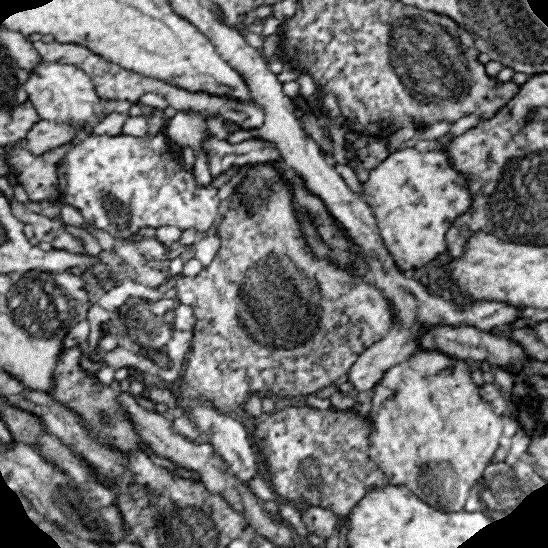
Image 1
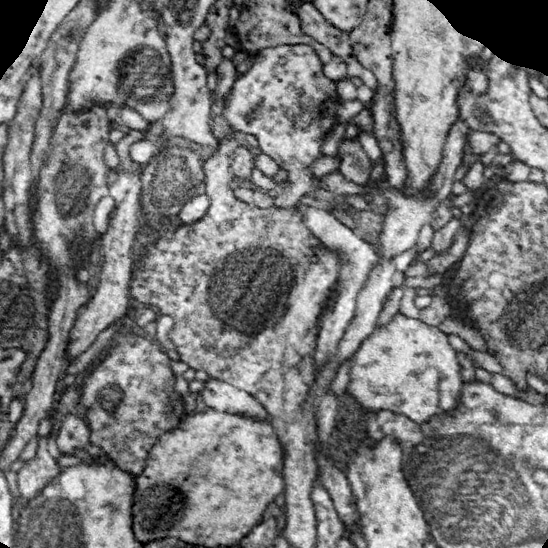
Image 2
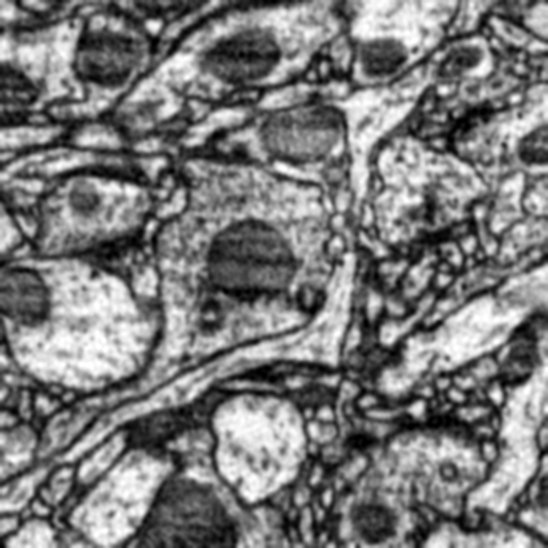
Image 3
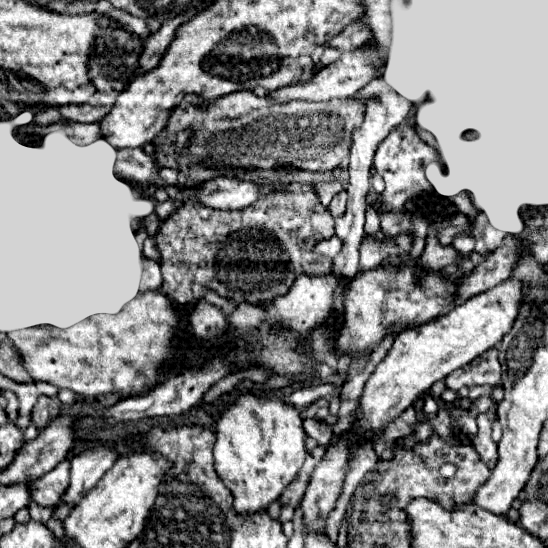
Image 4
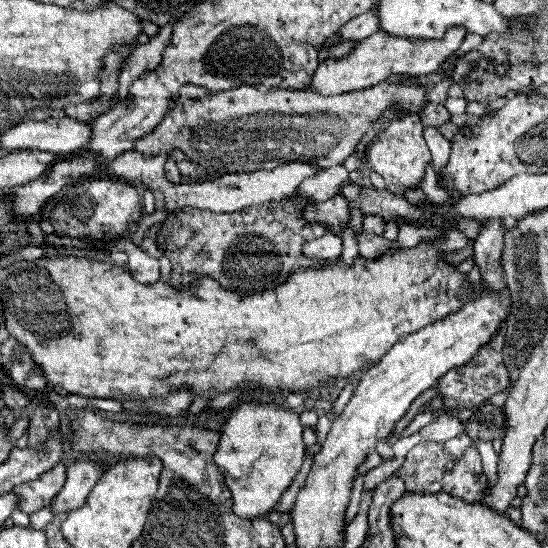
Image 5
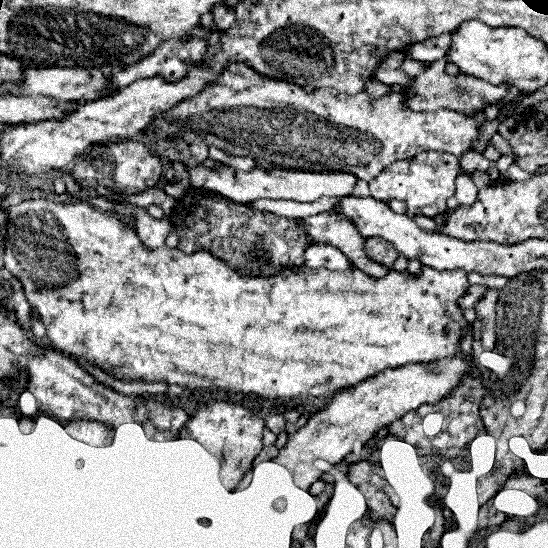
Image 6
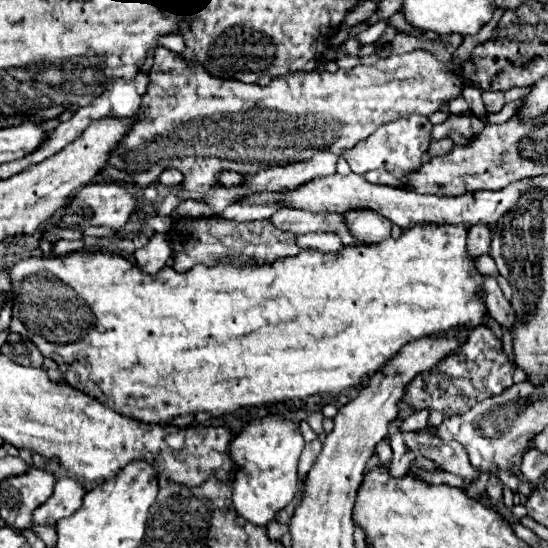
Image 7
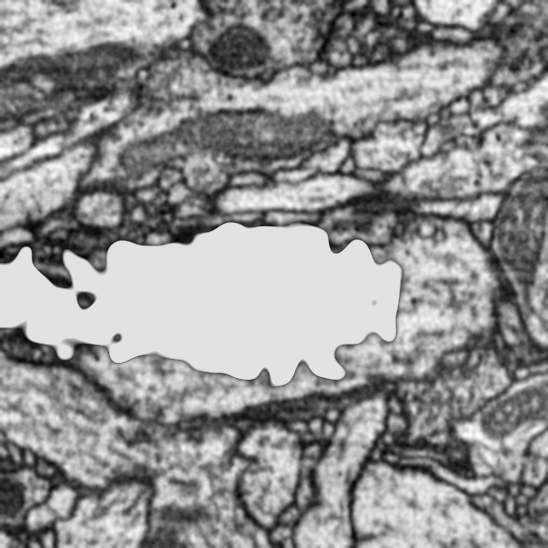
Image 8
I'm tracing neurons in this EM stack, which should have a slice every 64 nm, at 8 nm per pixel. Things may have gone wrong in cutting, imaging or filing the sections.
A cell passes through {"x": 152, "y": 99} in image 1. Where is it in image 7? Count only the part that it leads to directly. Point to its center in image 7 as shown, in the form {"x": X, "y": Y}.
{"x": 509, "y": 153}

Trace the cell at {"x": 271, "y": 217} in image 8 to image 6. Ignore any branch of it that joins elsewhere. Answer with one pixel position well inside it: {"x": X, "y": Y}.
{"x": 327, "y": 228}

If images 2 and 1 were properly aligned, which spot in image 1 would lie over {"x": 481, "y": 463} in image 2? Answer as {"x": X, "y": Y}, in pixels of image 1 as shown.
{"x": 535, "y": 173}

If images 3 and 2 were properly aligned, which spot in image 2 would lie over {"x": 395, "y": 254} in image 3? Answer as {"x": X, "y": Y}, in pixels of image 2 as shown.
{"x": 318, "y": 159}

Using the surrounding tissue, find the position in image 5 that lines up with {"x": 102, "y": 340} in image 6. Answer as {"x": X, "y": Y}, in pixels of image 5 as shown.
{"x": 123, "y": 380}

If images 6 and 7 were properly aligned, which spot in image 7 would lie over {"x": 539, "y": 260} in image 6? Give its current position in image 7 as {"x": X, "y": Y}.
{"x": 528, "y": 196}

